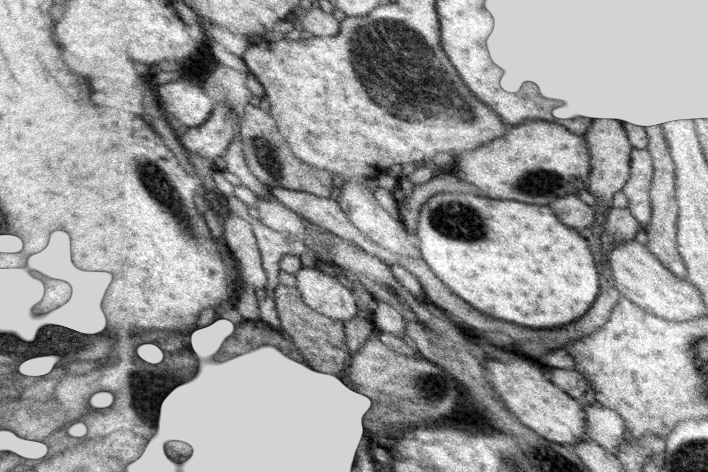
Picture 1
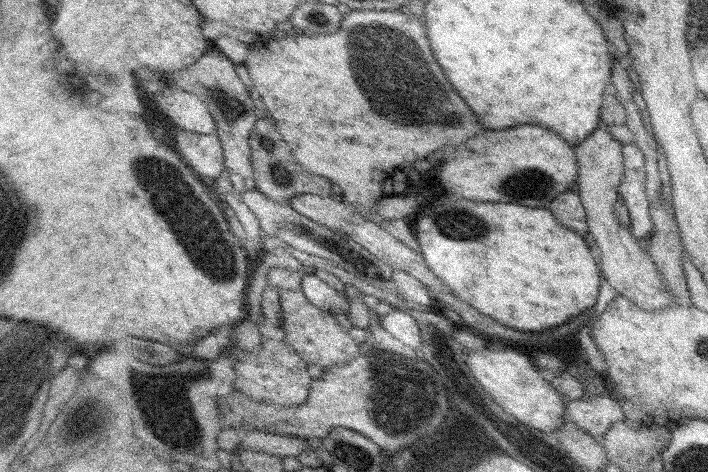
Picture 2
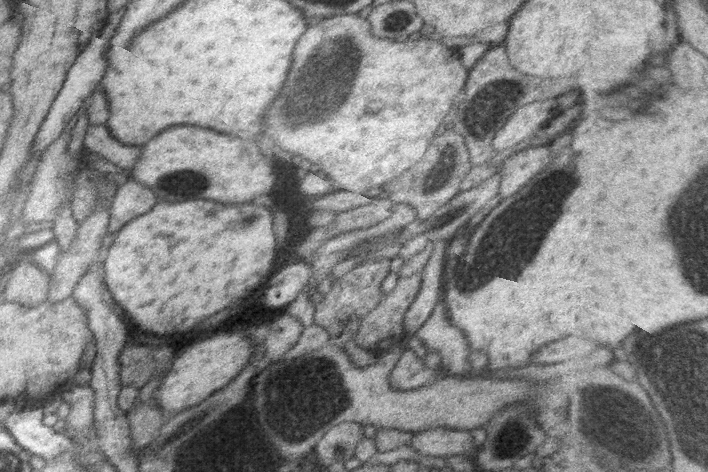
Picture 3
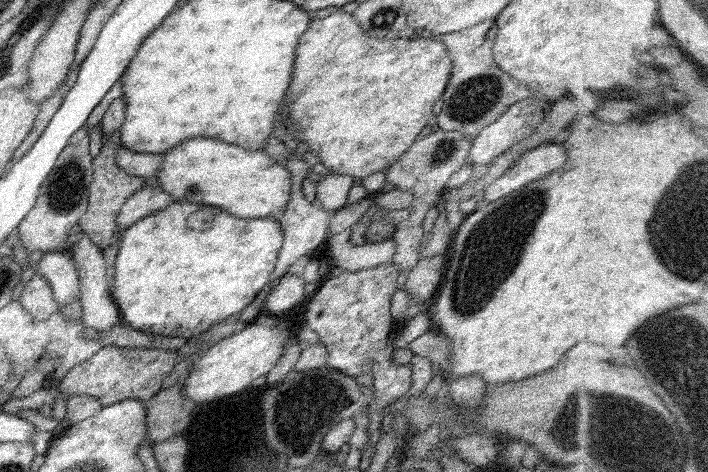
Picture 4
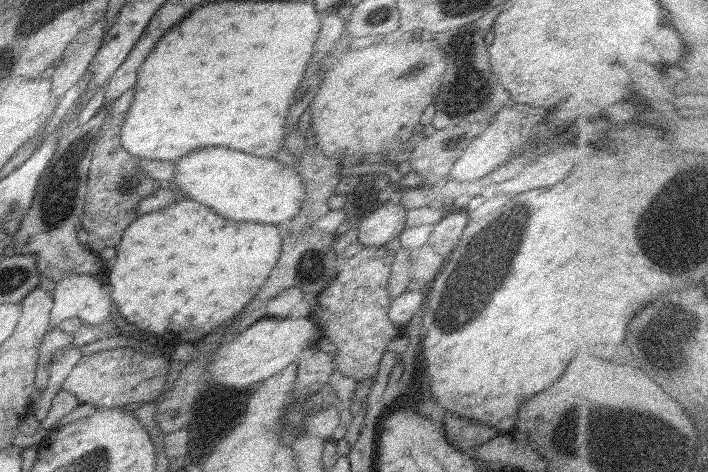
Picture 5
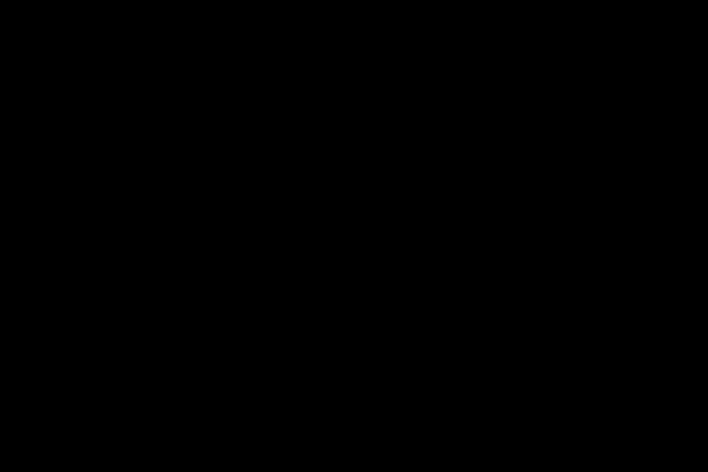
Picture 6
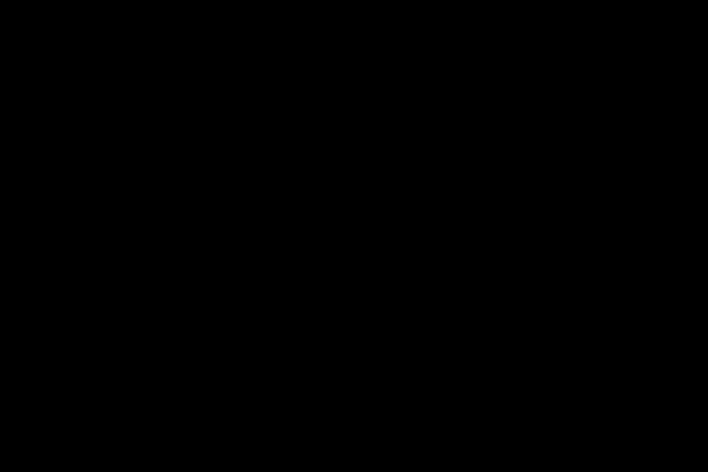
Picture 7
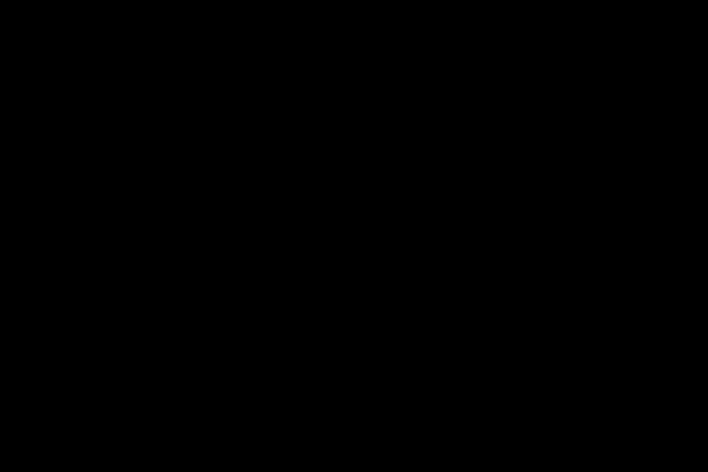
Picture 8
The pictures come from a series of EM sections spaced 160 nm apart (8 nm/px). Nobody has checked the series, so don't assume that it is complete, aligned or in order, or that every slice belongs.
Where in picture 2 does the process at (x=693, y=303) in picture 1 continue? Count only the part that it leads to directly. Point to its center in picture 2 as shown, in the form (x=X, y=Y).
(x=631, y=270)

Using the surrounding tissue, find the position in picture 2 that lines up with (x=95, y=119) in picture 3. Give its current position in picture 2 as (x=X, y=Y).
(x=604, y=123)

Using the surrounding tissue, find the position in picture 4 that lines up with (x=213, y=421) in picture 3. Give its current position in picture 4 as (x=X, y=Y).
(x=221, y=425)

